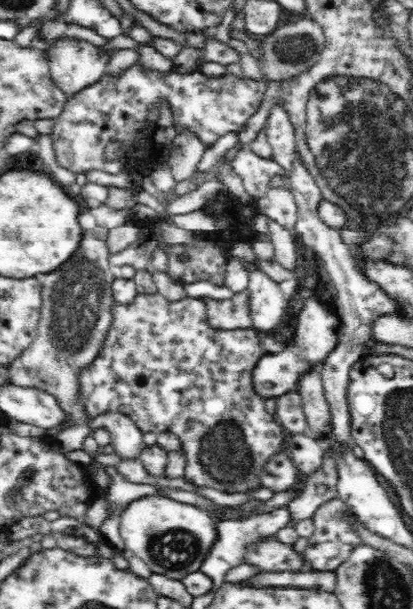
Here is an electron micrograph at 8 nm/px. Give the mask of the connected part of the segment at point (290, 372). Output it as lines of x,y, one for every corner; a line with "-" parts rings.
320,287
311,297
304,300
298,315
295,339
285,346
286,351
275,354
265,354
256,362
252,372
252,382
256,394
275,399
278,396
295,391
297,381
304,370
321,365
329,352
333,352
339,342
338,333
342,326
341,317
337,313
336,303
325,297
325,289

